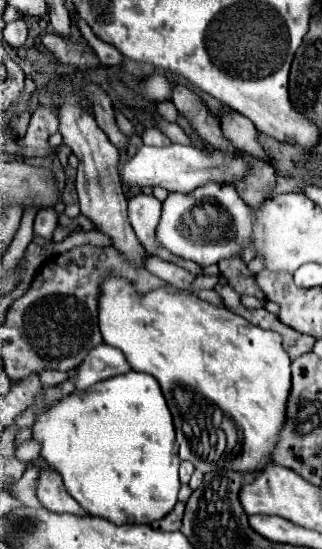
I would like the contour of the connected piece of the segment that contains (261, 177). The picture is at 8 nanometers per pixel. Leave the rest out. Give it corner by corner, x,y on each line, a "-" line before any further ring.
244,154
252,164
254,164
254,172
242,180
242,182
236,182
236,190
240,192
240,196
246,200
246,204
250,204
252,208
256,208
260,202
264,202
266,198
270,198
268,190
274,186
274,180
276,180
276,172
270,164
264,164
262,160
256,160
248,154

